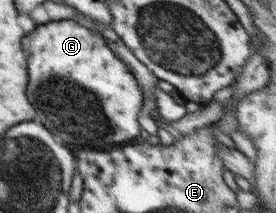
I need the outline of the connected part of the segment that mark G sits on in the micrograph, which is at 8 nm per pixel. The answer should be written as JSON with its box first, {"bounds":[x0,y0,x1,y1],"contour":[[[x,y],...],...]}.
{"bounds":[22,18,143,147],"contour":[[[72,18],[39,25],[22,41],[30,73],[28,101],[36,105],[36,119],[50,133],[80,147],[104,147],[138,137],[143,92],[127,63],[108,49],[105,38]]]}

